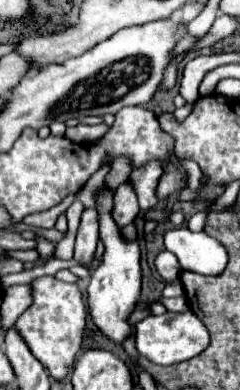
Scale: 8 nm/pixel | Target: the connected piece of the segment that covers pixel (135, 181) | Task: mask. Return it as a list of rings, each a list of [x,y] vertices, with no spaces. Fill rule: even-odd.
[[[151,160],[143,166],[133,166],[129,180],[135,186],[139,206],[141,206],[143,212],[151,210],[159,202],[157,186],[159,186],[159,180],[161,180],[163,172],[165,172],[165,168],[163,168],[161,160]]]

